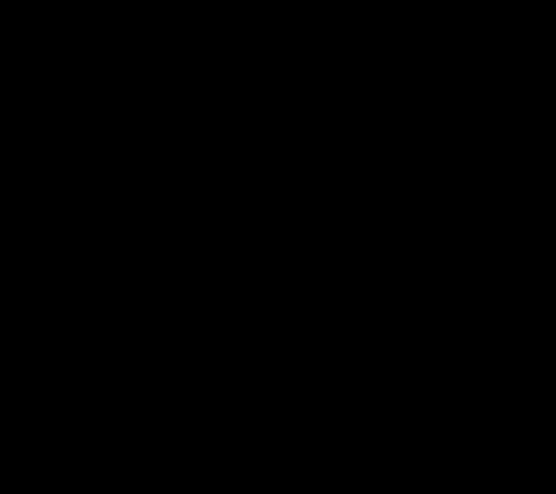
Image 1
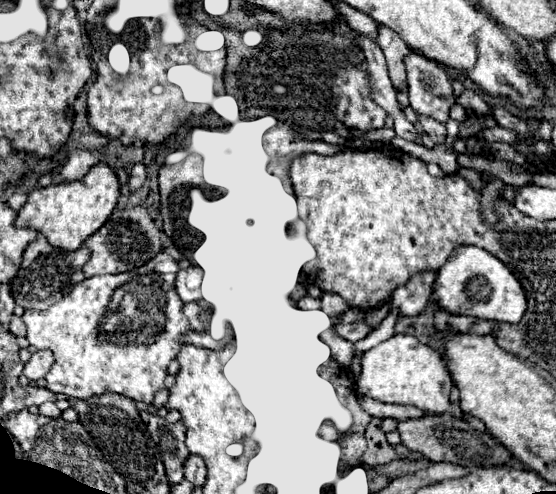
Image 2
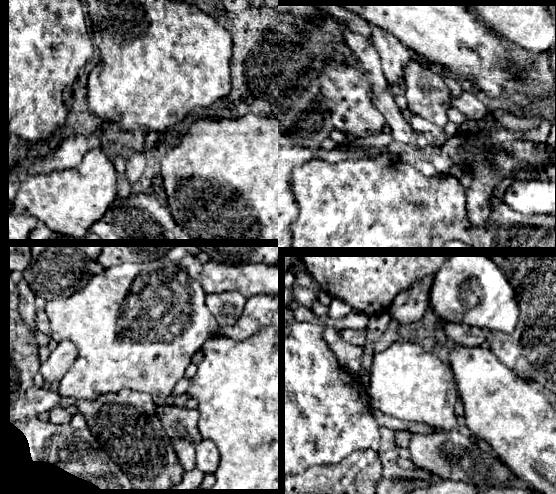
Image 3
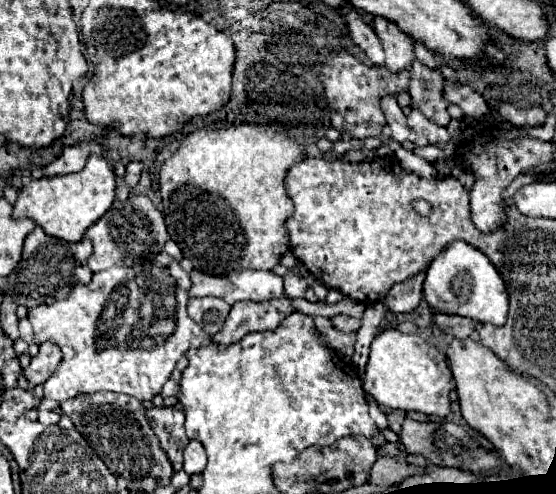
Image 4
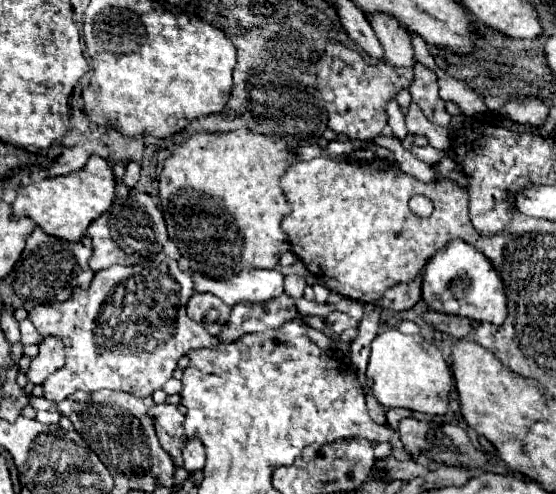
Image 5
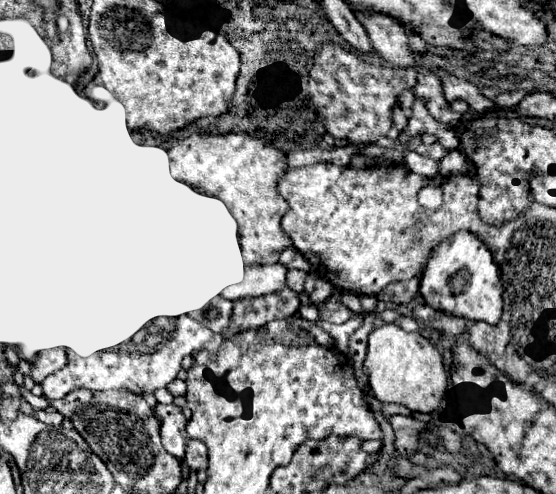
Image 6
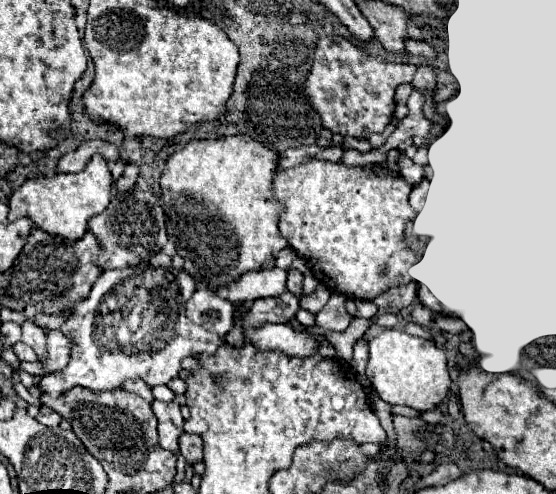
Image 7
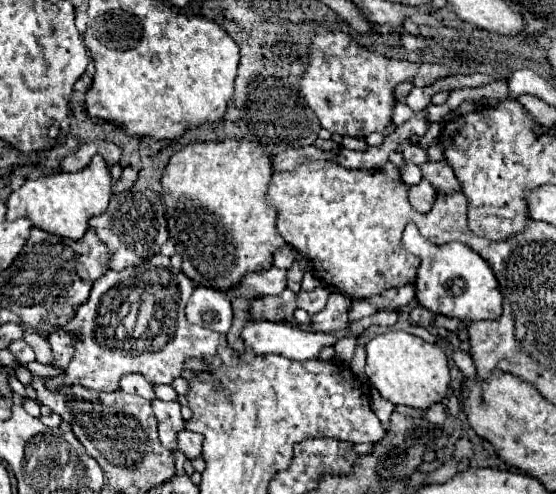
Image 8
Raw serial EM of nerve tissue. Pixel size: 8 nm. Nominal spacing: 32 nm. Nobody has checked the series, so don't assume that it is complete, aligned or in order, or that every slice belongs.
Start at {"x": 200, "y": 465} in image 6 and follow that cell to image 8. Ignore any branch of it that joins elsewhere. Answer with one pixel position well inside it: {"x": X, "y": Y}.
{"x": 191, "y": 443}

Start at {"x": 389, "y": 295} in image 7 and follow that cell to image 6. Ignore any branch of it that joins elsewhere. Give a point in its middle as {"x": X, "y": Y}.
{"x": 400, "y": 292}

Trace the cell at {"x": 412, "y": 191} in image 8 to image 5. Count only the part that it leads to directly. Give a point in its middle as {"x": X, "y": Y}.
{"x": 421, "y": 205}

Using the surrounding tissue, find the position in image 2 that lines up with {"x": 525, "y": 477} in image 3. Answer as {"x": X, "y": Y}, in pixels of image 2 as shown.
{"x": 517, "y": 455}

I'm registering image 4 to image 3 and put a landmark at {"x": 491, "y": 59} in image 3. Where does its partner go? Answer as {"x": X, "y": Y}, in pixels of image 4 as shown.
{"x": 488, "y": 51}

